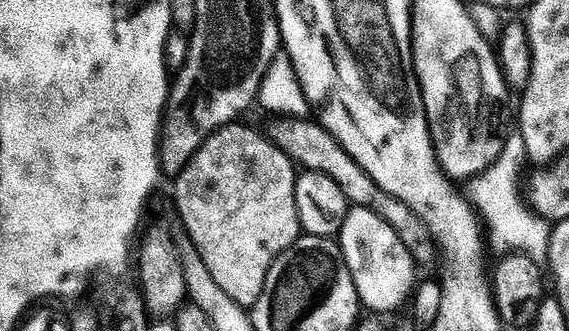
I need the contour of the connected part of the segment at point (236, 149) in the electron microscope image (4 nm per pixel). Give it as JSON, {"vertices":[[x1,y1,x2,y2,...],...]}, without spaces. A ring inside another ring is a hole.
{"vertices":[[232,124,225,126,222,130,217,130,211,135,201,147,195,152,195,156,187,164,187,168,183,168,183,172,176,175,177,182,177,214,181,217,181,222,185,225,185,230,189,233,192,245,197,250,199,256,207,266,207,271,211,272,212,279,219,284,223,291,227,292,227,296,231,296,233,300,244,308,252,308,259,296,263,292,263,284,267,284,267,272,271,272,271,264,283,252,287,252,287,248,291,248,302,237,303,231,300,222,299,212,295,204,295,184,299,173,298,167,289,157,278,148,277,143,268,137,256,134,249,126,241,126,243,124]]}

